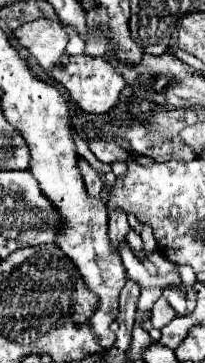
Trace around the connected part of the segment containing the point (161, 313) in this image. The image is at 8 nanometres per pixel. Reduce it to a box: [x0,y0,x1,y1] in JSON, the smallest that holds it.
[152,297,176,327]

